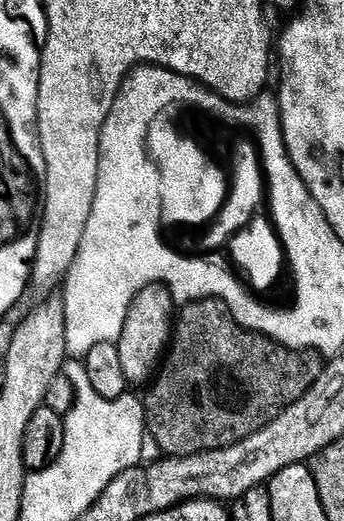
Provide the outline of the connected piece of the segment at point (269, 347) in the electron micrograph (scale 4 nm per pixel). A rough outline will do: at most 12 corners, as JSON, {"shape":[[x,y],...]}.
{"shape":[[179,310],[146,396],[161,454],[230,447],[318,368],[236,325]]}

